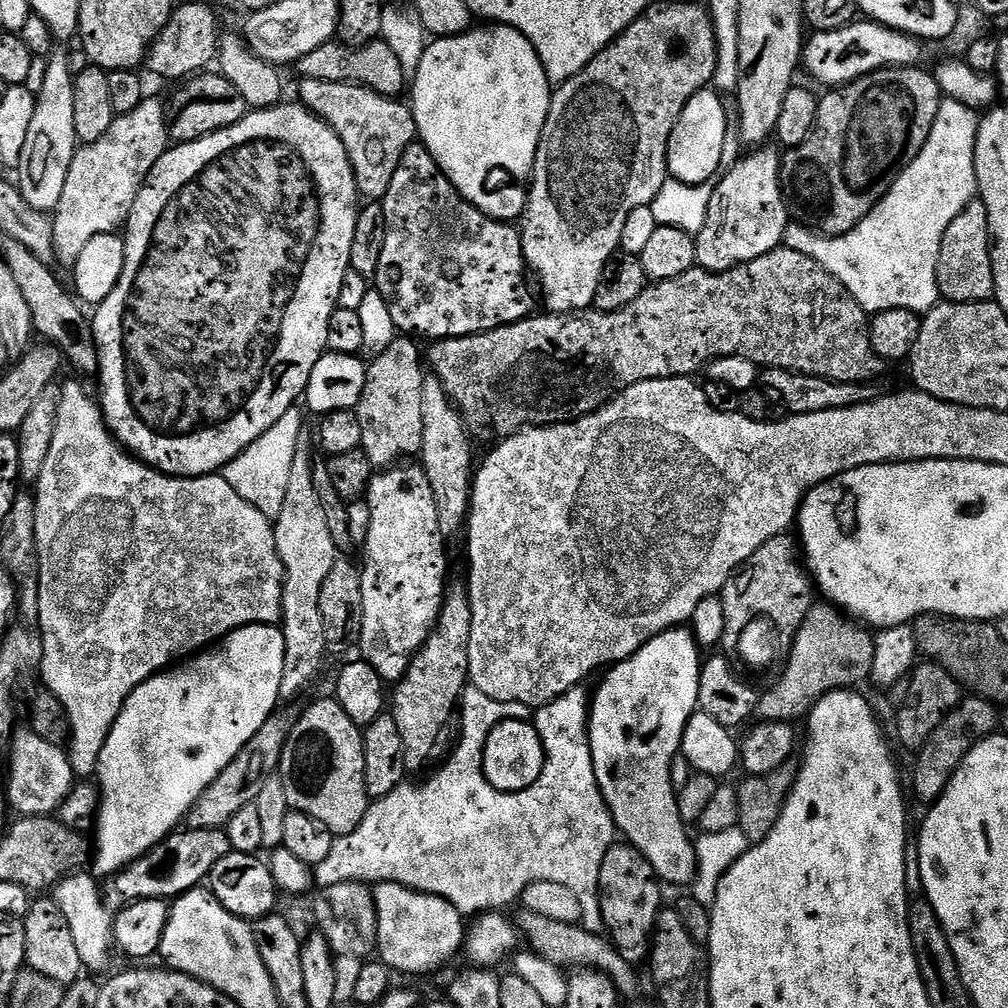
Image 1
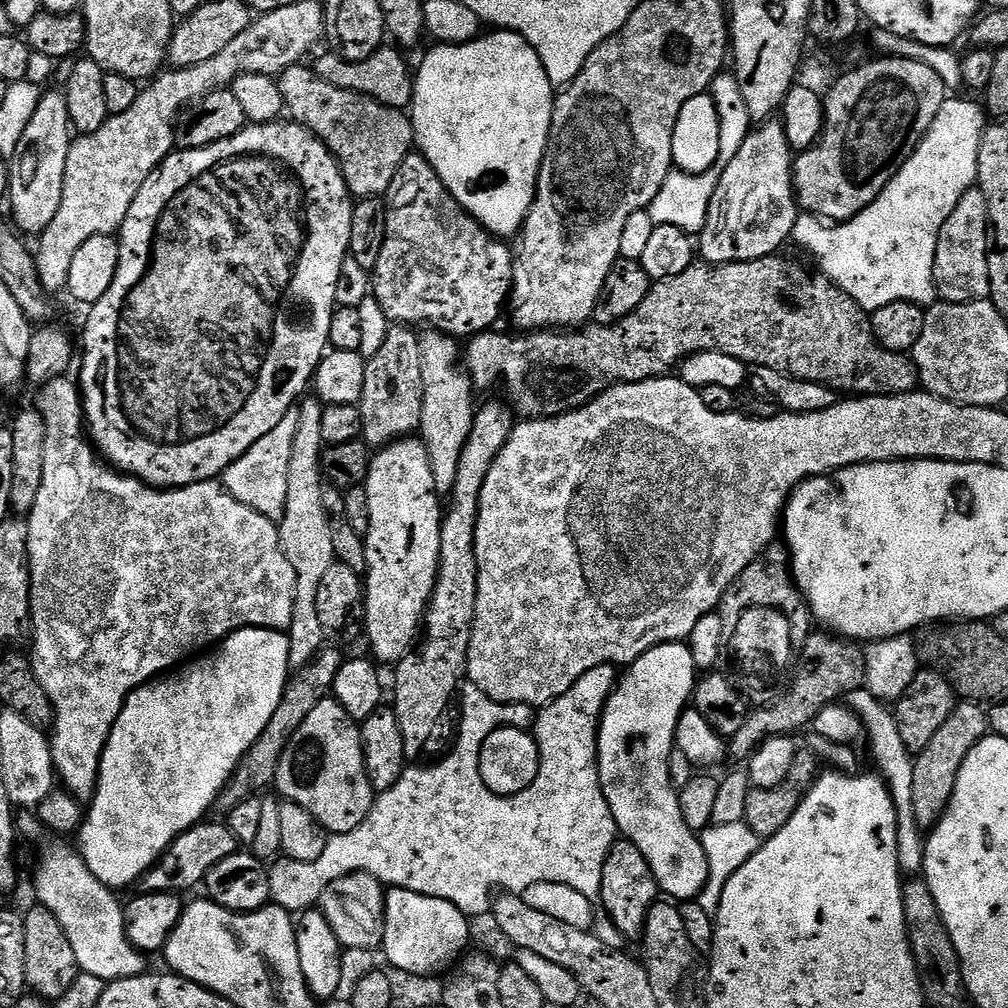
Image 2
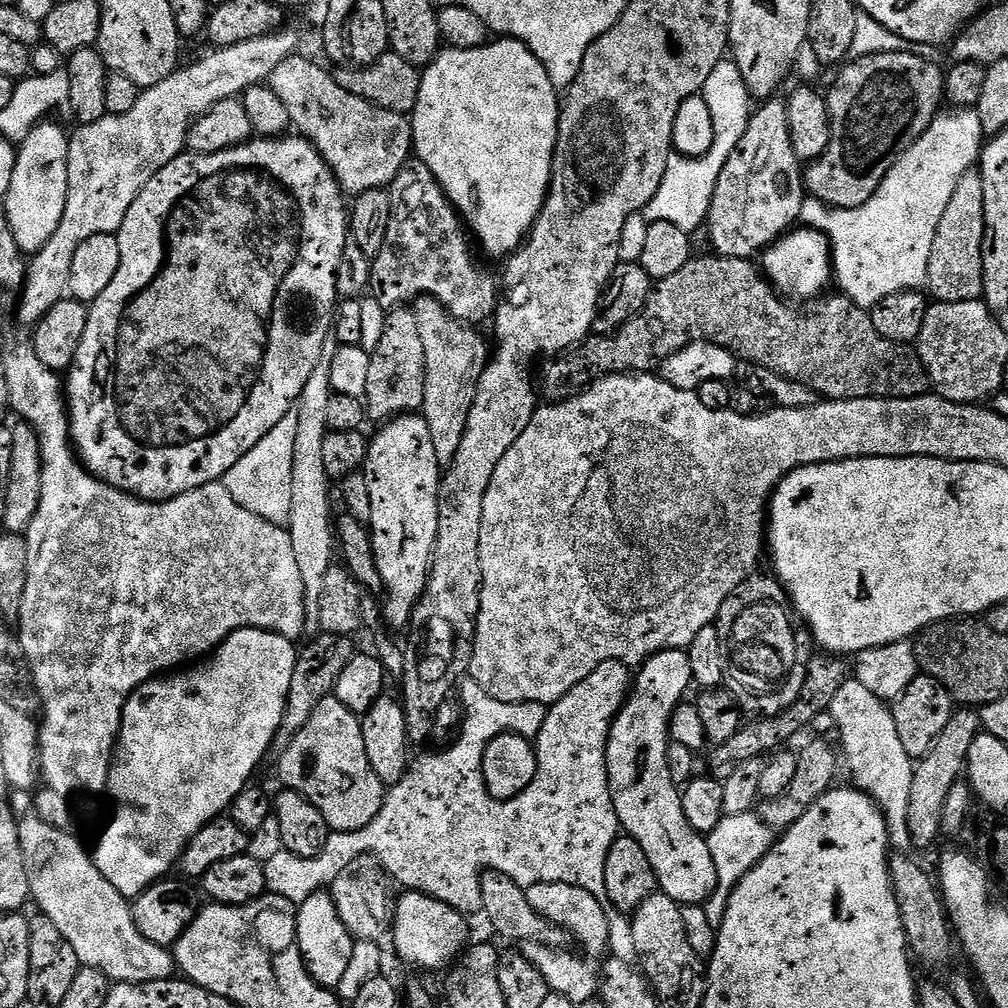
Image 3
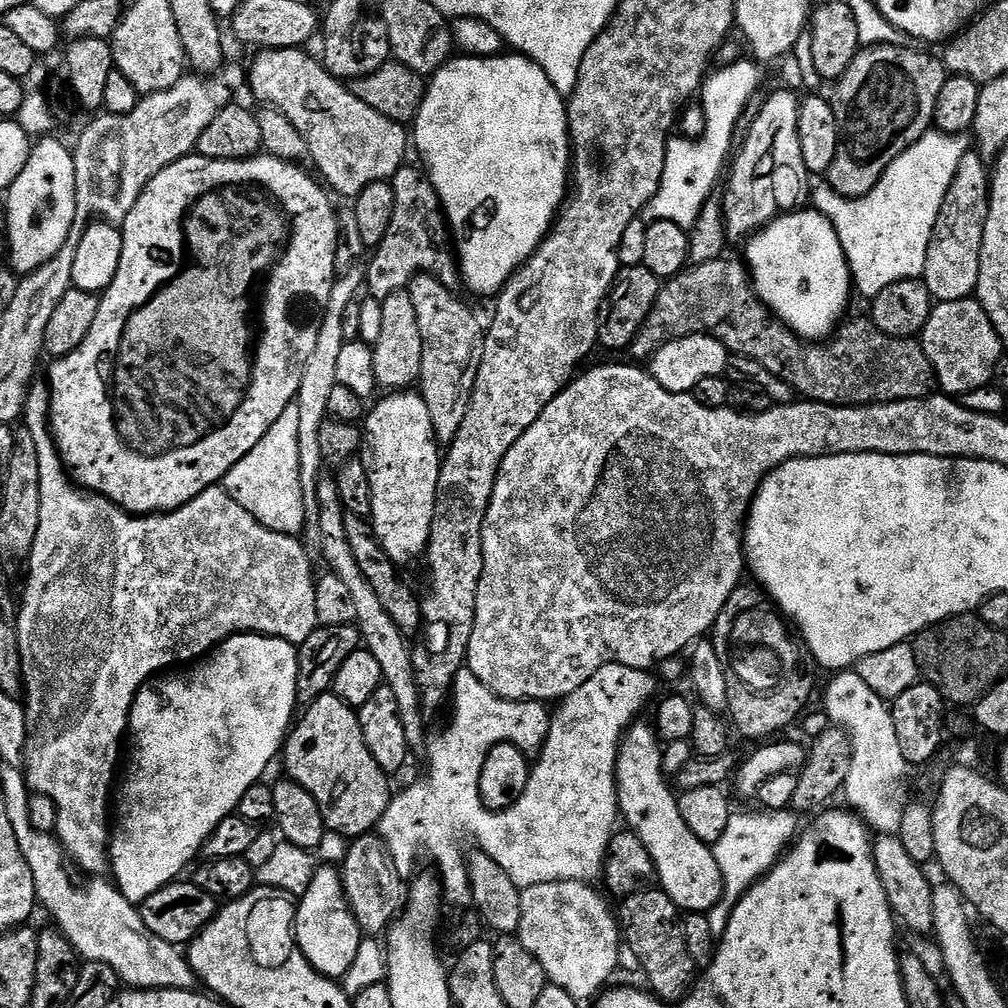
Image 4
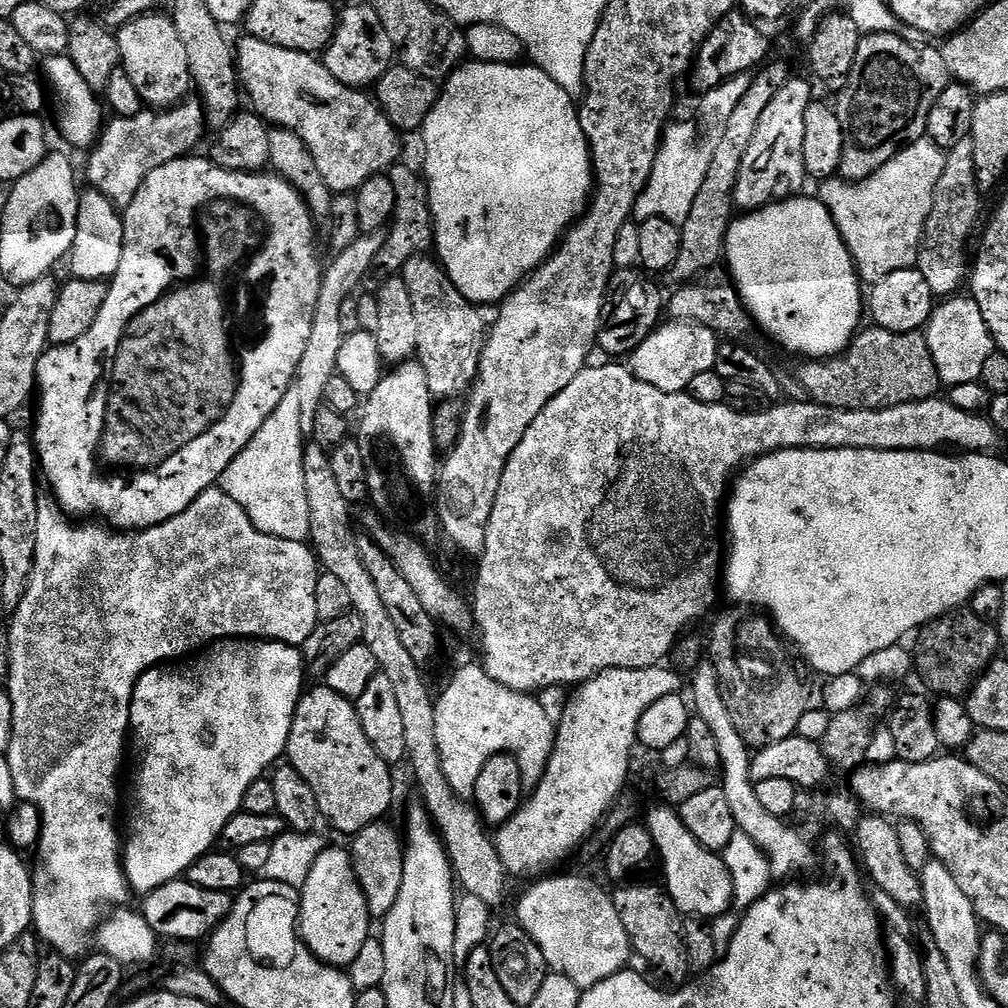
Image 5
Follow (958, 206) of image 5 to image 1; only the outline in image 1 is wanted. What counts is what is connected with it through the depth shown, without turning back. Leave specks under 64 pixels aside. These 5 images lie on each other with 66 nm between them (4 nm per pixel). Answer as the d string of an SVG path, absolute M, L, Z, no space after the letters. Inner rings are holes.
M979 198L972 200L950 222L942 238L942 250L938 254L938 286L940 295L950 304L982 304L991 301L996 294L992 269L992 245L988 234L986 206Z

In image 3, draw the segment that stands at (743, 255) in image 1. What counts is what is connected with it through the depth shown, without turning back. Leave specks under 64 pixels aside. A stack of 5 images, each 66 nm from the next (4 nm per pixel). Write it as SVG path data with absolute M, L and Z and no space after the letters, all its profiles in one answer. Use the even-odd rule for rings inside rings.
M780 98L761 103L752 113L746 134L742 134L742 142L738 142L734 154L730 154L726 166L722 166L722 174L718 174L718 186L714 186L714 198L710 202L706 221L706 233L708 232L708 240L712 243L711 251L715 255L752 260L771 248L799 221L806 189L802 162L794 154L794 146L790 142L787 109L787 103Z

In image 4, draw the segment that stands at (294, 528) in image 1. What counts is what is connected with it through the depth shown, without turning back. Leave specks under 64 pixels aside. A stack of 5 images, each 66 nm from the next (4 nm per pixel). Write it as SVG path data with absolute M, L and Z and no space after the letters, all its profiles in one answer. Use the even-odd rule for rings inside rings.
M363 271L345 272L337 279L330 290L330 302L324 310L324 321L318 330L318 346L314 346L314 354L310 354L310 362L306 362L306 370L302 370L300 389L294 403L298 406L298 466L300 467L300 485L304 495L304 519L309 525L318 522L318 506L316 505L316 487L326 465L322 458L322 449L318 447L318 430L322 430L324 421L329 419L326 405L334 390L338 372L338 357L346 342L342 334L342 314L346 314L346 306L357 299L356 291L363 289L366 276Z

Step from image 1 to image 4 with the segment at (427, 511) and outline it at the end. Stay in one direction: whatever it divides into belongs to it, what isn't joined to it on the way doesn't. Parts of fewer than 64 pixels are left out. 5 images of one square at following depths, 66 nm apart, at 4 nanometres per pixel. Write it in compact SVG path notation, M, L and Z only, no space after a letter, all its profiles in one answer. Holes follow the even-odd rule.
M405 390L394 392L383 397L362 421L362 459L366 466L366 474L370 478L370 494L372 495L372 515L370 523L376 533L376 541L389 560L397 566L405 566L411 560L425 555L432 529L436 491L440 477L442 459L441 445L434 437L436 431L430 418L430 410L426 410L426 402L419 391Z

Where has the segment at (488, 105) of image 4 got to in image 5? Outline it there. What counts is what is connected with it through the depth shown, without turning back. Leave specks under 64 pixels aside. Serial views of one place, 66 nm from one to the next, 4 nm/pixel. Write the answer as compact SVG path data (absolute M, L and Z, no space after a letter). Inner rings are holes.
M465 62L443 81L436 97L434 110L426 118L422 129L424 136L423 175L428 182L428 197L432 207L434 225L434 248L445 272L454 286L474 305L495 305L507 298L525 278L532 275L559 245L568 229L584 215L594 192L594 173L592 171L592 150L588 138L582 130L577 101L550 74L528 62L518 64L481 64Z

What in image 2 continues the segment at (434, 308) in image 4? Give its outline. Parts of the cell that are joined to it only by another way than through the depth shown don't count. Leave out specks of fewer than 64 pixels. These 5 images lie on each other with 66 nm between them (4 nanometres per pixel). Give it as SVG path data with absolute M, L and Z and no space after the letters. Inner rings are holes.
M435 330L425 332L428 333L420 336L424 401L418 436L430 454L430 468L434 470L437 492L448 494L456 484L458 464L462 462L462 452L466 450L478 404L472 401L472 377L461 367L462 348L456 345L459 344L457 337Z

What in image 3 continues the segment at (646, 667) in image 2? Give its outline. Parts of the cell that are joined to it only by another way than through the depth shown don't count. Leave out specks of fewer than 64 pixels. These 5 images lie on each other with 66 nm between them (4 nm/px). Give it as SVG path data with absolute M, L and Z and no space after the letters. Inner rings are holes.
M666 650L651 656L645 664L639 665L632 681L631 693L614 718L606 746L610 798L614 802L614 810L620 819L621 829L632 836L634 842L642 846L646 858L650 858L650 866L654 866L659 891L674 898L681 906L703 905L716 889L714 858L710 858L708 841L701 833L694 830L694 826L690 826L690 822L686 822L686 814L682 814L681 789L674 782L674 778L670 778L670 766L666 766L671 716L685 699L684 691L687 690L688 684L692 683L690 658L687 651Z

